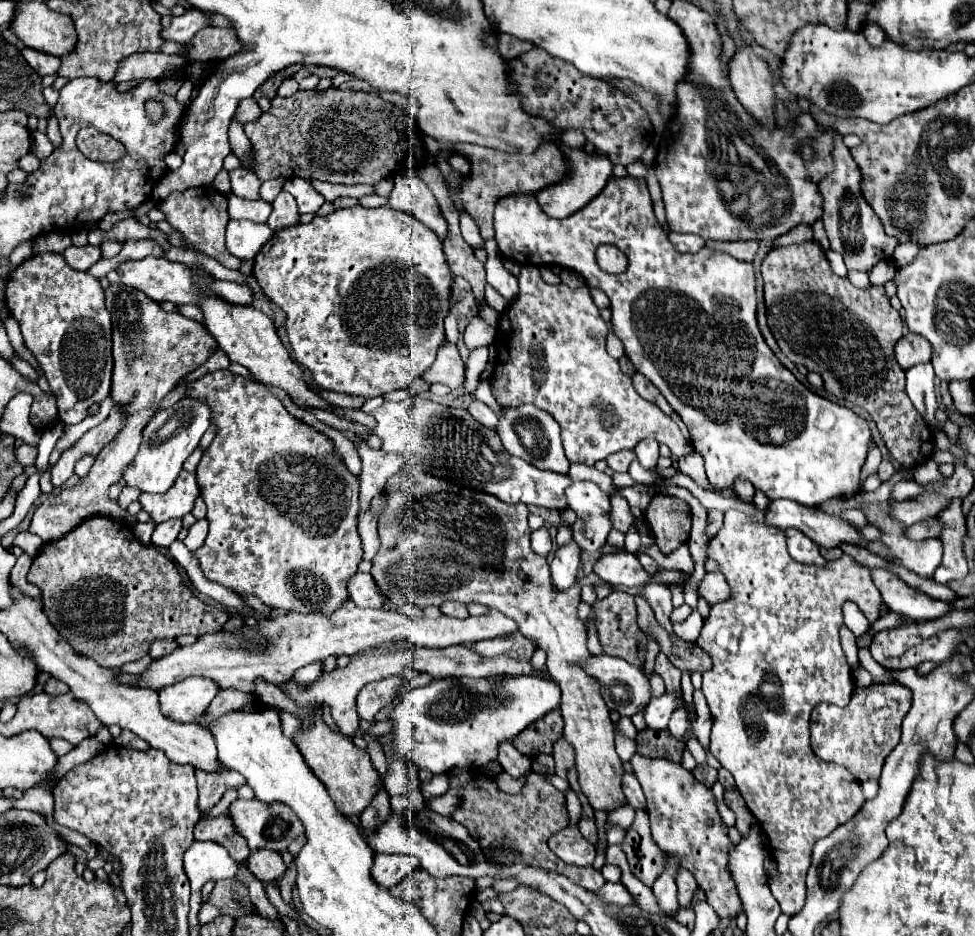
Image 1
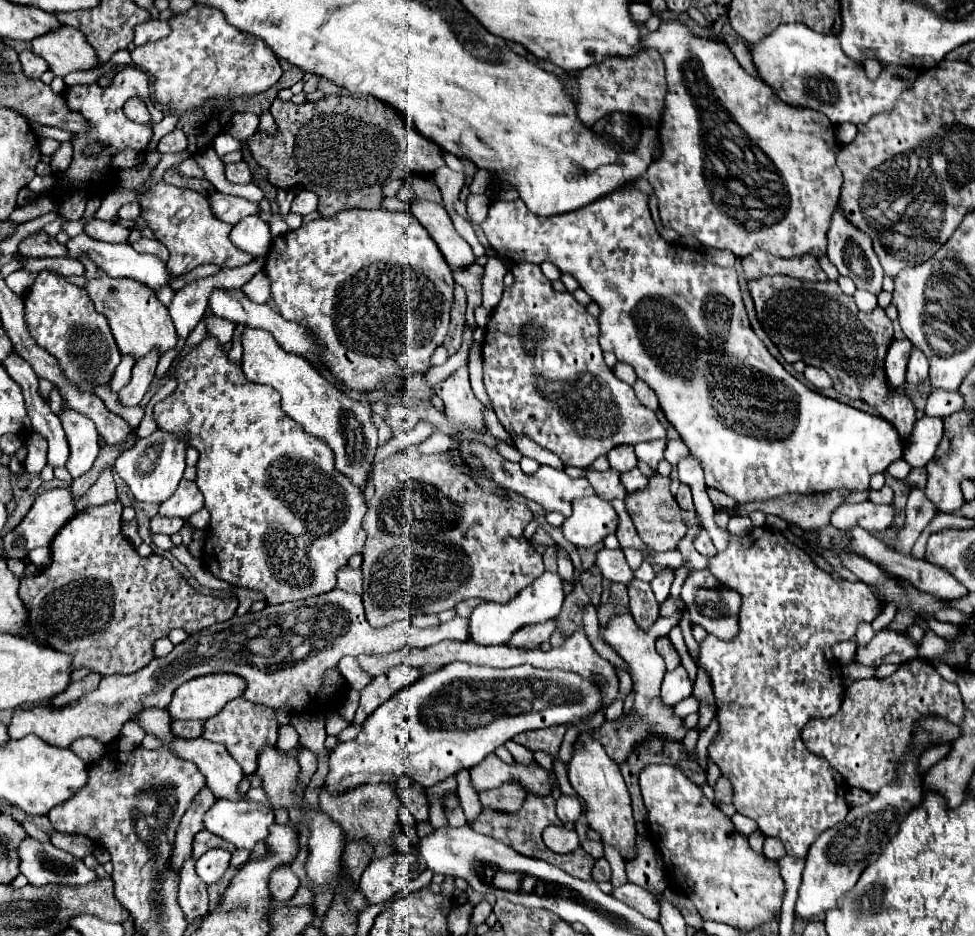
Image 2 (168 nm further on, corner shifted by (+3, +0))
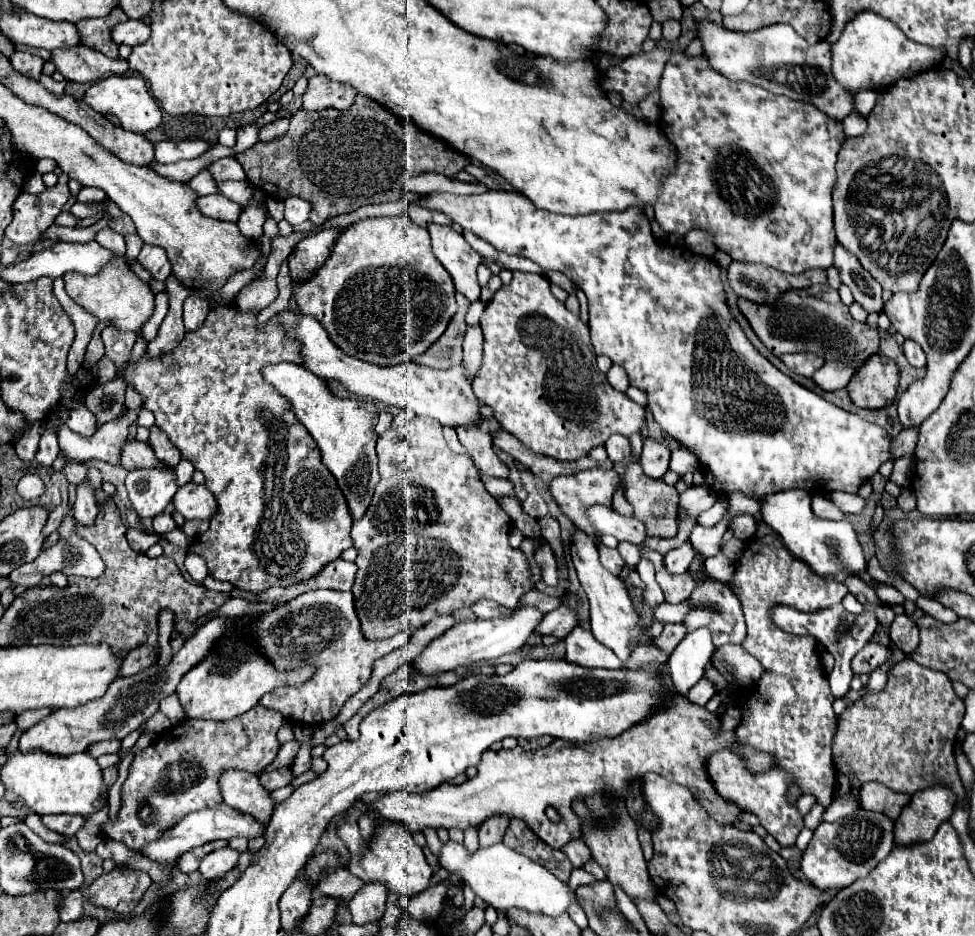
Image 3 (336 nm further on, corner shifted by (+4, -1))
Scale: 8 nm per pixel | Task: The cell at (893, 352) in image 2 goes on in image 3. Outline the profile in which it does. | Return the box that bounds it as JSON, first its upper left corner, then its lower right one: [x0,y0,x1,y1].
[847,354,899,410]

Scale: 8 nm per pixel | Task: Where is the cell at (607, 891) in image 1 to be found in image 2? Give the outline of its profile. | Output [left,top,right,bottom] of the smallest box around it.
[612,883,660,919]

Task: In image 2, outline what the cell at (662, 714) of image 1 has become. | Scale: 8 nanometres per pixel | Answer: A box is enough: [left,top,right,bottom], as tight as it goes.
[660,665,692,707]

